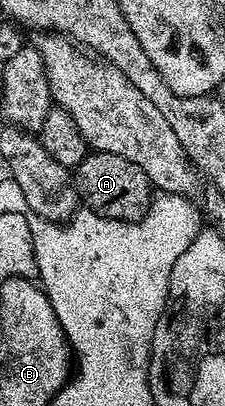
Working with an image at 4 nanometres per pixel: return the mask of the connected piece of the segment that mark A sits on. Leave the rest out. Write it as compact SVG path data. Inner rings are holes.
M89 152L88 156L82 159L82 163L76 166L74 180L79 200L103 217L115 221L140 221L152 206L152 180L144 174L142 167L130 163L130 159L122 155Z

